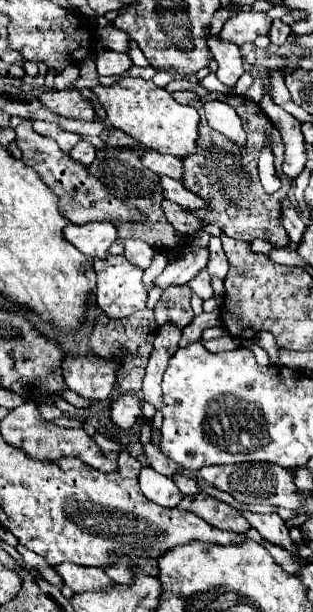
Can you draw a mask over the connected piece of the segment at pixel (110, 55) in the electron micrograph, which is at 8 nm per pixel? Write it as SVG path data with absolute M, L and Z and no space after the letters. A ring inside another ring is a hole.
M105 50L97 58L97 72L101 76L123 76L131 66L133 60L125 52L115 52L115 50Z

